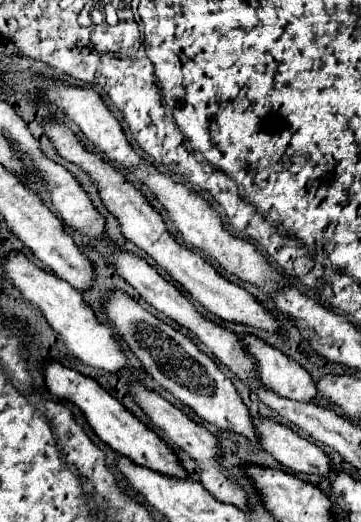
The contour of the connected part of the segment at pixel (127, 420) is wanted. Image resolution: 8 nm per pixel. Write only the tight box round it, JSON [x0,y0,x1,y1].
[44,362,186,478]

